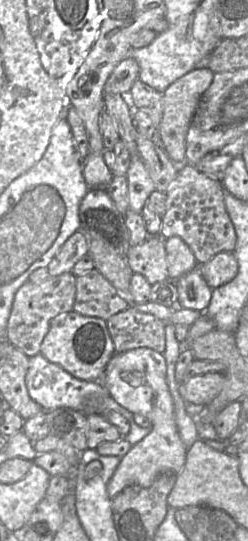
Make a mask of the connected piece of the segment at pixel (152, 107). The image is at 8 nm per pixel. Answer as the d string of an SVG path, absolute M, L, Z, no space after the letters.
M135 79L130 84L129 91L120 95L130 108L134 106L147 112L154 128L154 135L150 140L162 148L162 142L157 133L162 119L162 92Z

